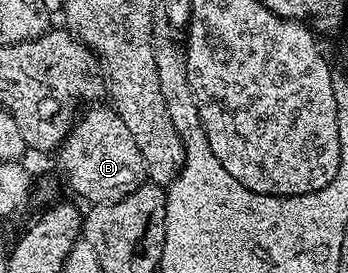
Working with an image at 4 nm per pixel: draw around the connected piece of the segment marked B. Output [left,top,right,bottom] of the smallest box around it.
[56,105,146,204]

